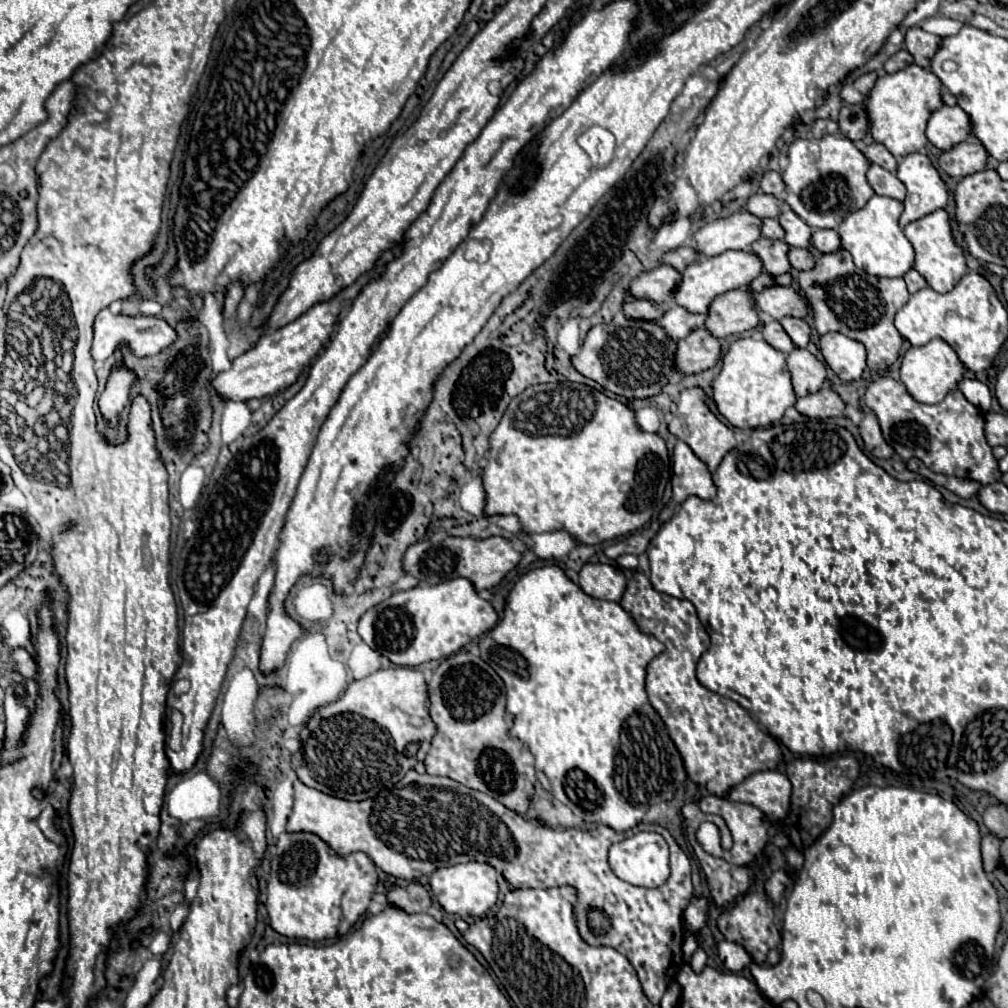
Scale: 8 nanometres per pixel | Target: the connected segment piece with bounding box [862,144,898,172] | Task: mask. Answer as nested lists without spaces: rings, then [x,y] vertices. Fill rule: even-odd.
[[[872,144],[872,146],[866,146],[866,148],[862,148],[862,150],[864,150],[864,154],[870,158],[872,164],[880,164],[880,166],[884,166],[886,170],[896,172],[898,162],[896,162],[896,158],[886,150],[884,144]]]

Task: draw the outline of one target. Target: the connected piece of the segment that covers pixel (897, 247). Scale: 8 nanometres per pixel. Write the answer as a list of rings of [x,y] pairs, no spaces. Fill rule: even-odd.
[[[872,196],[862,210],[846,216],[846,220],[838,228],[838,234],[842,238],[842,248],[846,248],[854,256],[856,266],[868,270],[868,274],[884,278],[904,276],[914,266],[914,248],[898,224],[902,210],[902,202],[894,198]]]

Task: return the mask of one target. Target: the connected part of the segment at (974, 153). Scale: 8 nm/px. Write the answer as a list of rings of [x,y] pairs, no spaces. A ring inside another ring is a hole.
[[[972,140],[972,142],[962,142],[954,146],[952,150],[944,152],[938,162],[940,162],[940,168],[944,168],[948,176],[962,178],[962,176],[970,176],[974,172],[984,170],[986,158],[988,158],[986,148],[980,142]]]

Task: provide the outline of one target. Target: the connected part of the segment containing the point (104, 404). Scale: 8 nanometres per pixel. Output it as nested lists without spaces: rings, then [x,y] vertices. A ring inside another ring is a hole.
[[[124,364],[114,366],[110,370],[106,388],[98,398],[98,408],[100,408],[100,414],[106,420],[108,428],[118,428],[120,414],[130,404],[130,388],[136,380],[138,380],[136,372],[126,368]]]

